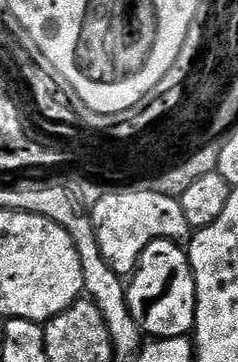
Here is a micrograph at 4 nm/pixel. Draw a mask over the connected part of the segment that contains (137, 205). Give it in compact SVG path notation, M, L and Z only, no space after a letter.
M109 189L106 195L97 199L97 204L91 207L93 224L95 225L95 237L99 241L99 253L115 269L115 273L122 277L132 276L133 270L137 267L139 257L147 245L156 239L171 239L174 241L185 241L190 238L191 228L187 225L187 217L183 217L180 198L155 193L148 189L142 191L117 191L121 189Z

